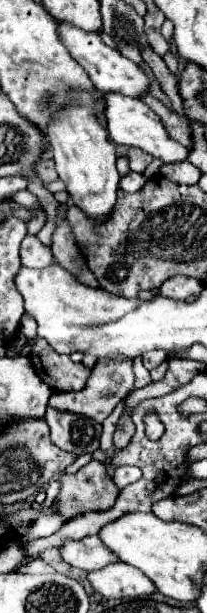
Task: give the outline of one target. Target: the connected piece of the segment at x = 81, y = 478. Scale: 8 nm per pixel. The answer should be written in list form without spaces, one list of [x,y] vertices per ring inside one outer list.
[[[90,461],[76,475],[60,477],[60,491],[52,507],[64,521],[72,521],[90,511],[106,511],[116,503],[120,489],[106,473],[104,463]]]

